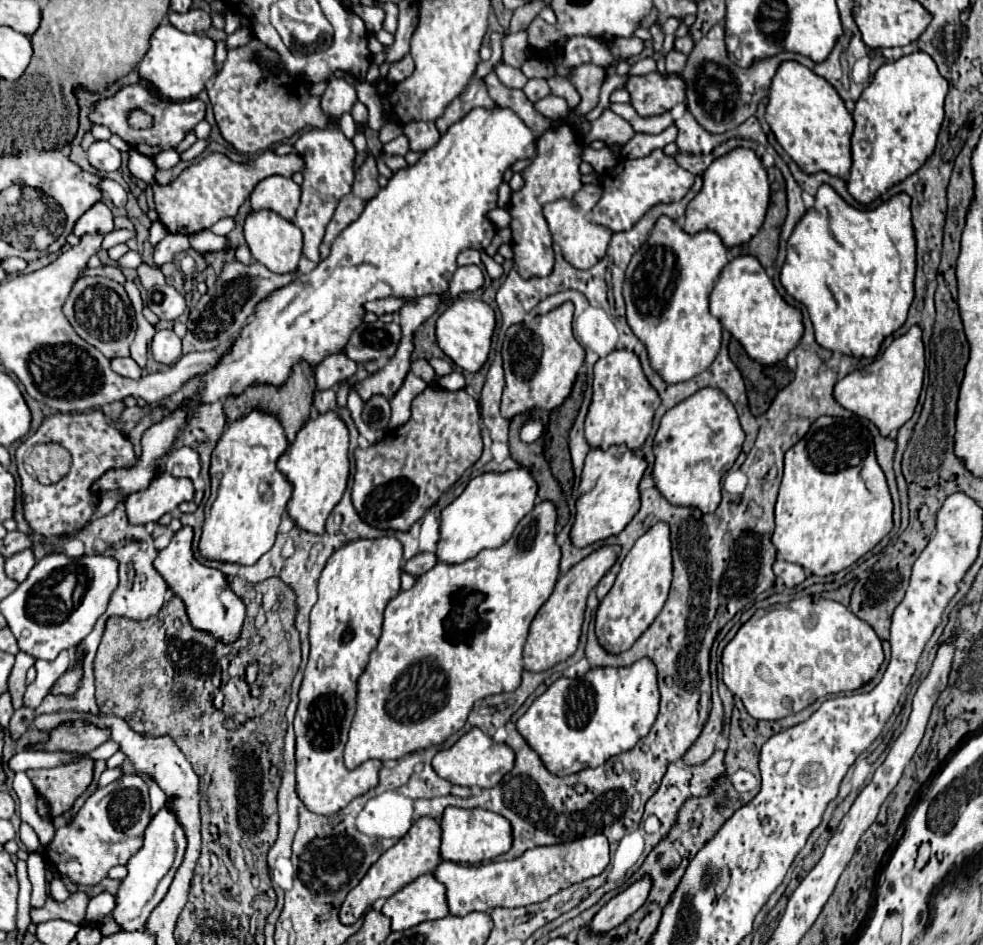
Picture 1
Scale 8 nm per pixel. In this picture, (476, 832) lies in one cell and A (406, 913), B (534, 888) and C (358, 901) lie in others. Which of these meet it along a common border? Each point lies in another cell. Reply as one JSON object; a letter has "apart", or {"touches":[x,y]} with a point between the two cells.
{"A":"apart","B":{"touches":[471,864]},"C":{"touches":[440,839]}}

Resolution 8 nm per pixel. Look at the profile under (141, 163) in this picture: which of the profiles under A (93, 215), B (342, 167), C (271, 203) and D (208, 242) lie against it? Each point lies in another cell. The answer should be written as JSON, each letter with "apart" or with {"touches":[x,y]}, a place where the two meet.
{"A":"apart","B":{"touches":[301,159]},"C":{"touches":[266,177]},"D":{"touches":[198,231]}}

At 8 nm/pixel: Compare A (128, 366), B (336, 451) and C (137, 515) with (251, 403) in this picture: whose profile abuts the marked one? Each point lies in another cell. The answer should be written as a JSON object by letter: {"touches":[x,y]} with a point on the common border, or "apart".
{"A":"apart","B":{"touches":[300,429]},"C":"apart"}

